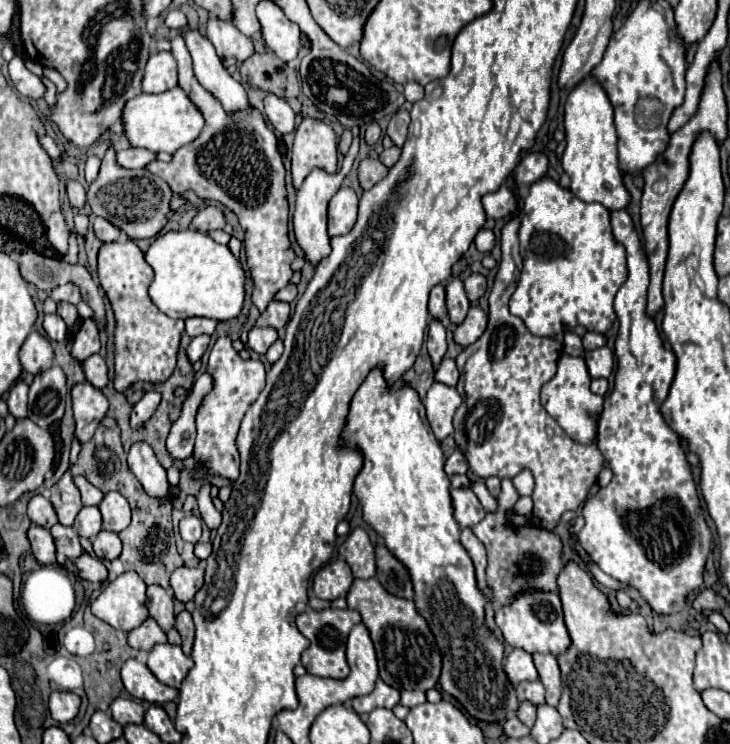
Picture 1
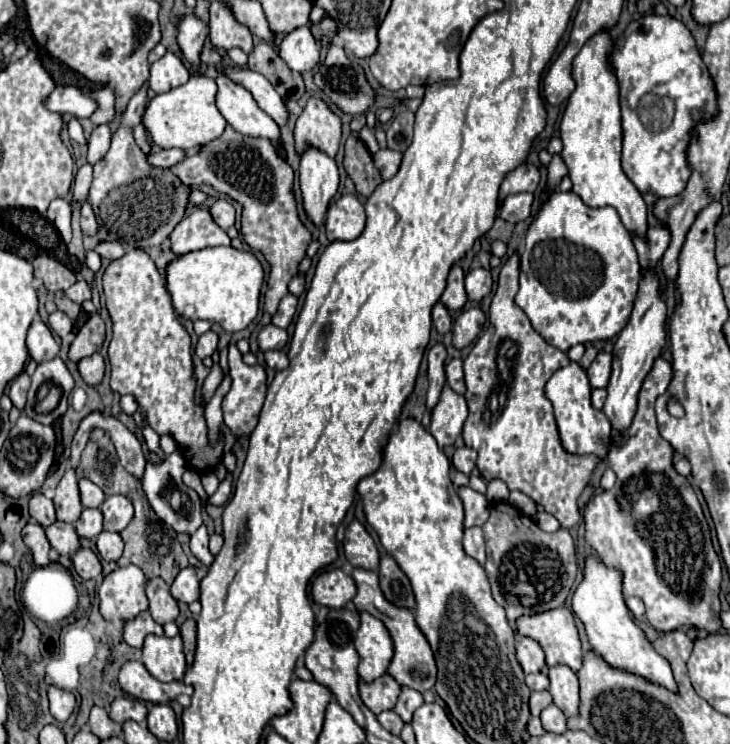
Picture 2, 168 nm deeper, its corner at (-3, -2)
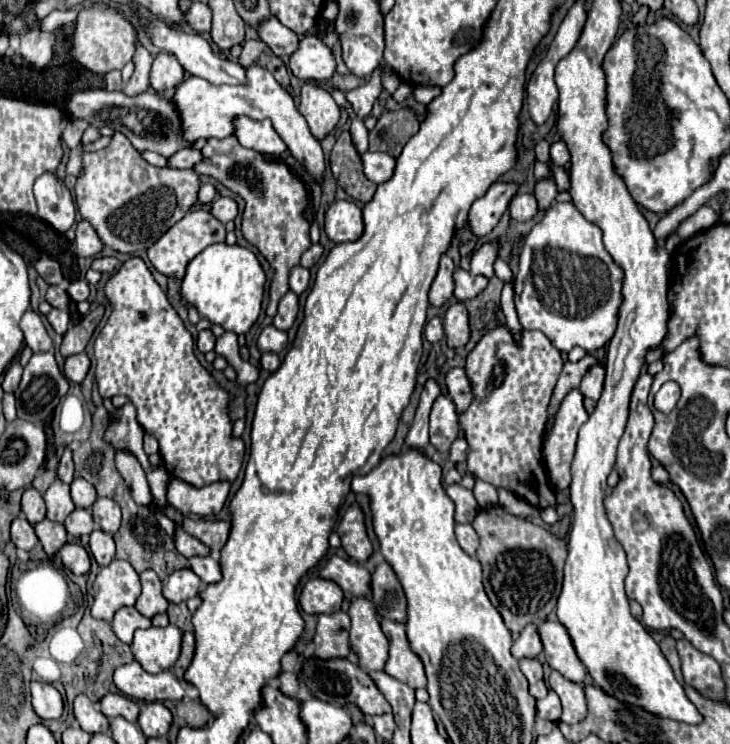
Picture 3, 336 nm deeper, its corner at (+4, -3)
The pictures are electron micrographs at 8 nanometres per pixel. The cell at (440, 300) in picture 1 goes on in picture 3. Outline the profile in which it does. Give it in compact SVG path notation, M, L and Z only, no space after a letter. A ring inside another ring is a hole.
M432 318L432 320L426 324L426 328L424 328L424 338L426 338L430 344L434 344L434 342L442 340L442 336L444 336L442 320L440 320L440 318Z

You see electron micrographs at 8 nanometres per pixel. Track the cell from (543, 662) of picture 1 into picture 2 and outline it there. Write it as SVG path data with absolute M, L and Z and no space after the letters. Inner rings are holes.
M555 665L549 667L549 681L551 681L551 697L553 703L567 715L577 715L577 707L579 707L579 683L577 683L577 675L563 665Z

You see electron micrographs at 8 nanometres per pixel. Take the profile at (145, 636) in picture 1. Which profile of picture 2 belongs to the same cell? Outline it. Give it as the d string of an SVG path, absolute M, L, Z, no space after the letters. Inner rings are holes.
M149 611L139 613L135 619L125 623L125 643L131 647L141 649L147 635L163 635L163 627L153 621Z

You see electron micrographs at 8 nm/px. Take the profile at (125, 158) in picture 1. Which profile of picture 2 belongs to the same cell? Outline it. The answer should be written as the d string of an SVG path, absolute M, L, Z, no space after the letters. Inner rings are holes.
M161 149L161 151L149 153L147 155L147 161L153 167L173 167L175 163L183 161L183 157L185 157L185 153L179 151L179 149Z

